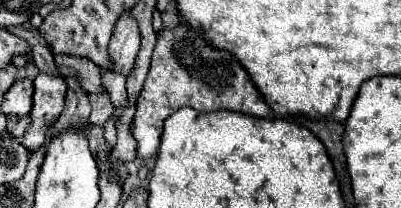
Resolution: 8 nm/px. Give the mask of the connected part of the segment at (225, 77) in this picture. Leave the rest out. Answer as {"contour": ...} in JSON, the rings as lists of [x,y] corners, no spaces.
{"contour":[[[177,24],[171,30],[159,32],[157,46],[151,56],[151,68],[139,94],[133,126],[133,136],[139,144],[139,158],[149,160],[157,154],[163,132],[163,120],[183,106],[191,106],[201,112],[233,110],[257,118],[265,118],[271,114],[271,108],[259,96],[249,74],[231,54],[223,50],[213,50],[203,38],[199,38],[197,32],[189,30],[187,24]]]}

